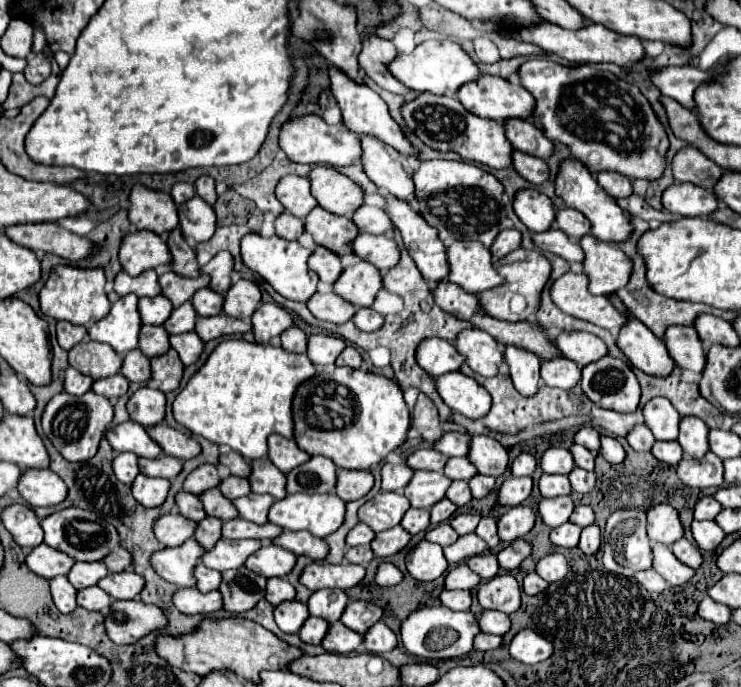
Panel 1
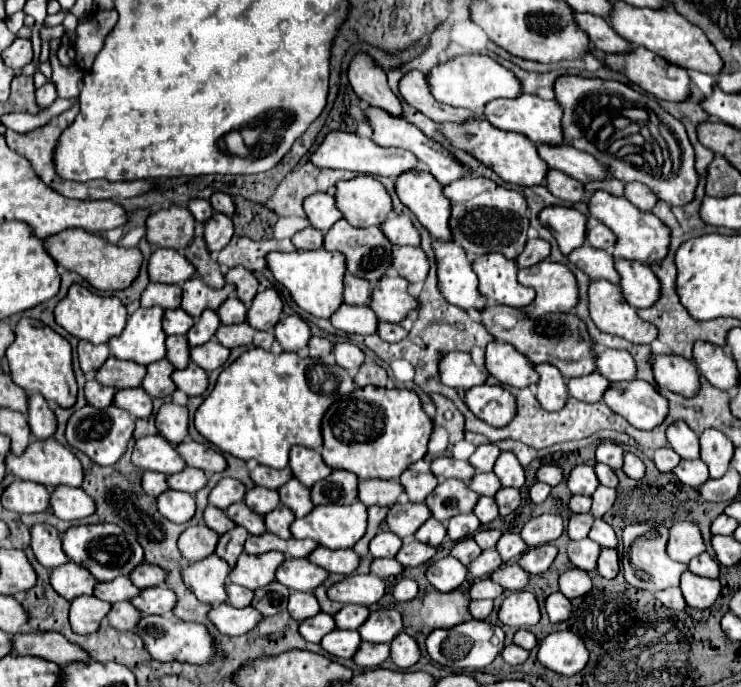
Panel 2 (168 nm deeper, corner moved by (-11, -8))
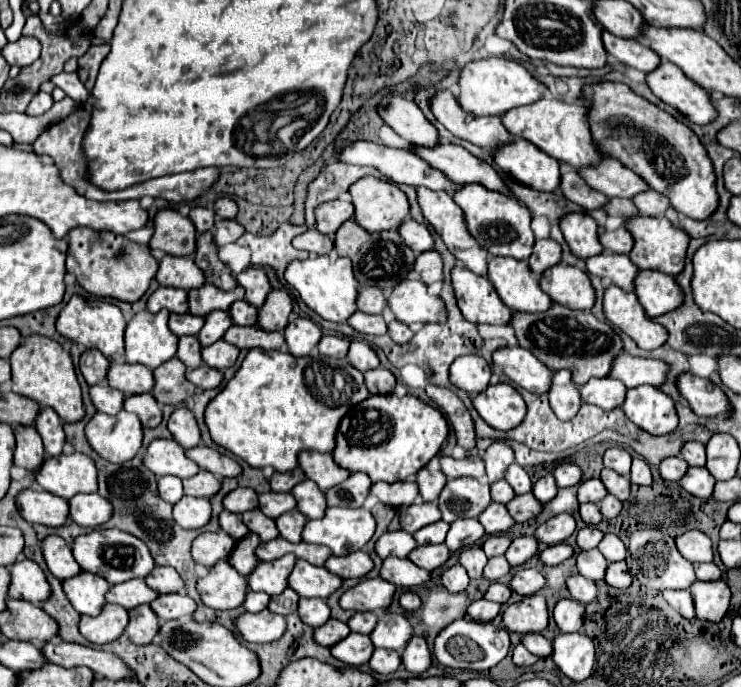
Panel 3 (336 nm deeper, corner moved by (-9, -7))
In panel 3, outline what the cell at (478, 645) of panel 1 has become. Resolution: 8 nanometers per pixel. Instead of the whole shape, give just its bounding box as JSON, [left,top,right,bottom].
[512,645,538,667]

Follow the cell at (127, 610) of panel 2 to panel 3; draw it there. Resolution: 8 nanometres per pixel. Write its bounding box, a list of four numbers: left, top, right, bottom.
[126,605,160,645]

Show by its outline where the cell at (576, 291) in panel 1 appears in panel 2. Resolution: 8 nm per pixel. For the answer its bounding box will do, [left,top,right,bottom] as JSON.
[588,280,658,344]

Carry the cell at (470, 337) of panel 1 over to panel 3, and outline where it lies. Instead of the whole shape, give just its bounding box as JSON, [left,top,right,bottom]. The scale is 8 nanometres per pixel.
[492,347,552,393]

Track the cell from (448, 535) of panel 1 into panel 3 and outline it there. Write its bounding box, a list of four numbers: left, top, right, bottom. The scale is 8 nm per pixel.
[460,545,488,579]

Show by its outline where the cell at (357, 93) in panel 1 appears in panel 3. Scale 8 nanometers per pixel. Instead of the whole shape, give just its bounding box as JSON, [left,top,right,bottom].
[410,141,506,191]

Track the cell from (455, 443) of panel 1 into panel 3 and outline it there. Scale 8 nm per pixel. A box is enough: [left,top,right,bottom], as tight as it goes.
[482,441,514,483]

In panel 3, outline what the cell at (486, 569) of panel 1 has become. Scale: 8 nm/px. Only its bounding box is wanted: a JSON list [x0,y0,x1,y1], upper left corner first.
[508,567,546,595]

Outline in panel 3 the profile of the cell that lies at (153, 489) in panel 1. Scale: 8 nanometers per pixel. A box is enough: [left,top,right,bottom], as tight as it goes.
[172,497,210,529]

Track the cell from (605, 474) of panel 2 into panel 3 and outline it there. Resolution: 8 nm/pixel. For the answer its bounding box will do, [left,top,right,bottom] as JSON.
[600,469,630,501]

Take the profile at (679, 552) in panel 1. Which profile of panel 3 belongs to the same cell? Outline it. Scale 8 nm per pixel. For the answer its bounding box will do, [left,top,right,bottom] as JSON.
[694,563,722,581]

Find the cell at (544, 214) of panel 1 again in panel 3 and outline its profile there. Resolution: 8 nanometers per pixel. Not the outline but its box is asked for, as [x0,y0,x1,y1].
[560,213,602,257]

